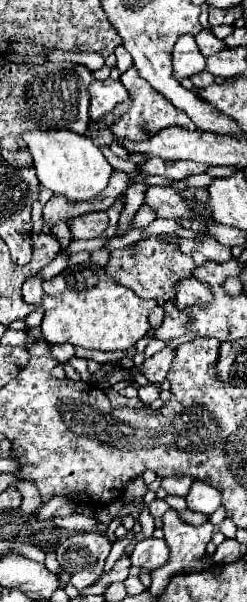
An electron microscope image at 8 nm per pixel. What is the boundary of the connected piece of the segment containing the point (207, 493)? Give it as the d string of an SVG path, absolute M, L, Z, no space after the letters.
M193 481L189 495L185 497L189 511L199 511L205 515L211 515L217 507L221 507L221 495L219 489L207 485L205 481Z

